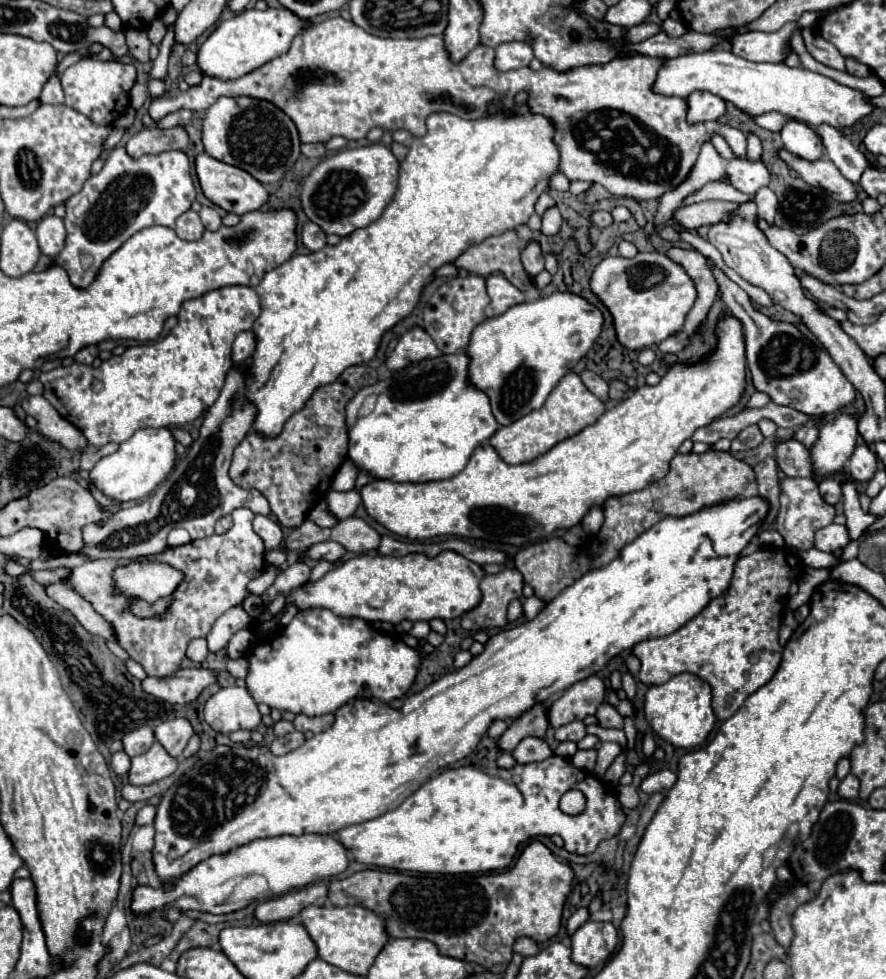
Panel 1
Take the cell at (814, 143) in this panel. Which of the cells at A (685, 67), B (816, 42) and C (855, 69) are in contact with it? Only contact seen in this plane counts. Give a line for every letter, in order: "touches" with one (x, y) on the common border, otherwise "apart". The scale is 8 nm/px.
A: touches (803, 121)
B: apart
C: apart

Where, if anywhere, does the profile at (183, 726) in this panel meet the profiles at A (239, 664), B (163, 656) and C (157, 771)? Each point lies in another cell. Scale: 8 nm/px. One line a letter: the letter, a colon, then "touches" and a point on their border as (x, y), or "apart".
A: apart
B: apart
C: touches (166, 750)

